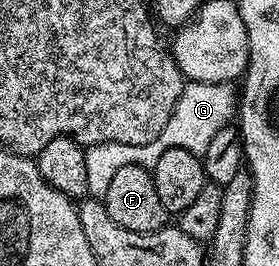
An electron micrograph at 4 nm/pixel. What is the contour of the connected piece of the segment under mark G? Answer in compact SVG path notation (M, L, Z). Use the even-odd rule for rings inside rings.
M187 81L182 88L180 100L176 100L176 108L164 124L160 136L143 146L129 146L119 142L101 142L95 146L85 147L88 164L88 195L99 200L105 199L106 189L112 176L122 166L145 166L153 168L156 160L168 152L168 148L184 148L188 152L202 155L208 148L212 136L220 132L220 128L231 125L236 114L236 90L229 82L192 82Z

